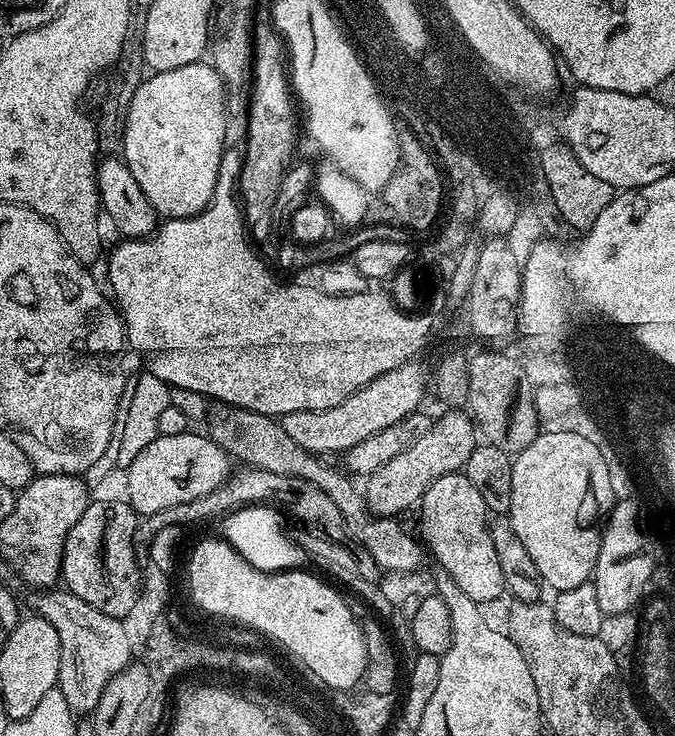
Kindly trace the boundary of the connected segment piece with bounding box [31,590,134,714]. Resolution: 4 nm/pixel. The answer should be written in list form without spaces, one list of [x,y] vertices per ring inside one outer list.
[[[40,590],[32,600],[31,611],[35,615],[46,618],[54,630],[58,630],[60,643],[60,678],[58,686],[62,690],[62,698],[66,698],[66,706],[77,714],[90,714],[98,700],[102,698],[102,690],[126,667],[133,663],[132,640],[123,628],[121,621],[115,616],[107,616],[94,606],[82,602],[67,590]]]

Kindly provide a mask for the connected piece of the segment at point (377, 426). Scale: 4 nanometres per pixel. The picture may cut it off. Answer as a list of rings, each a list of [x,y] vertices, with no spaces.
[[[409,362],[374,378],[369,384],[362,385],[358,391],[342,398],[338,406],[330,406],[326,410],[294,410],[290,414],[279,417],[279,422],[282,430],[286,430],[286,434],[290,434],[290,438],[294,438],[298,446],[302,446],[302,450],[321,458],[332,458],[328,456],[336,456],[339,452],[340,455],[346,454],[354,446],[358,446],[358,442],[366,442],[370,434],[378,434],[378,430],[386,430],[386,426],[394,426],[394,422],[402,422],[402,418],[417,411],[423,405],[420,403],[424,400],[424,387],[427,384],[429,387],[429,373],[427,376],[416,362]]]

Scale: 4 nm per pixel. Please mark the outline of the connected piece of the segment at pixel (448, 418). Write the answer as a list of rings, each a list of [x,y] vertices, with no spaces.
[[[449,409],[442,412],[442,416],[439,416],[433,421],[433,424],[427,428],[426,433],[422,434],[422,437],[418,438],[417,442],[406,450],[398,454],[397,457],[392,458],[386,464],[380,466],[378,470],[371,473],[369,477],[365,479],[364,493],[365,500],[370,512],[376,516],[400,516],[404,510],[412,507],[412,509],[419,503],[421,497],[424,496],[426,490],[437,481],[438,478],[444,477],[448,473],[454,473],[463,469],[466,461],[469,460],[470,454],[476,448],[478,443],[478,430],[475,422],[469,413],[462,411],[461,409]]]

